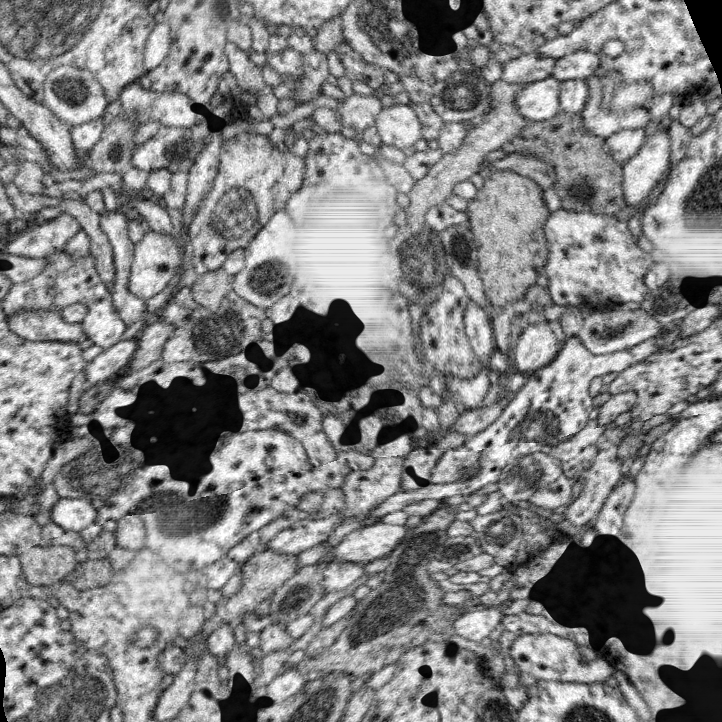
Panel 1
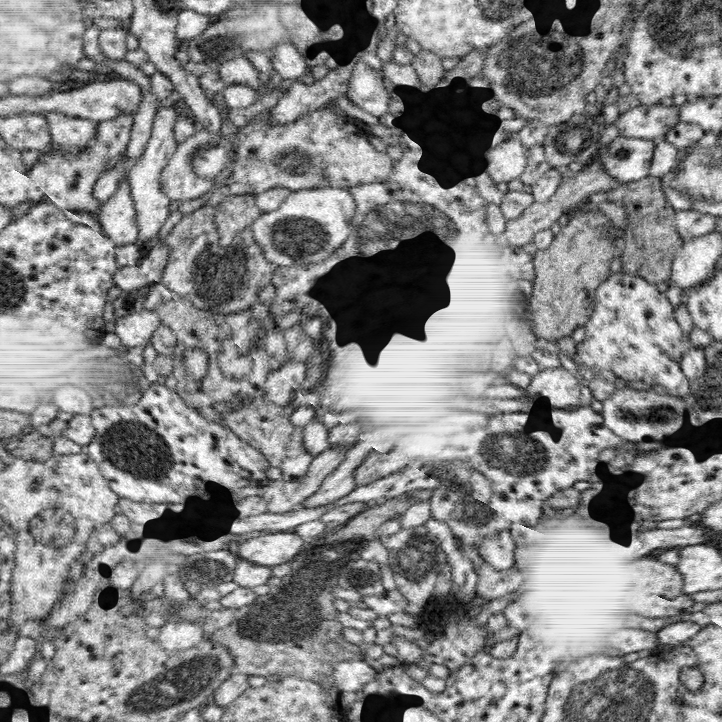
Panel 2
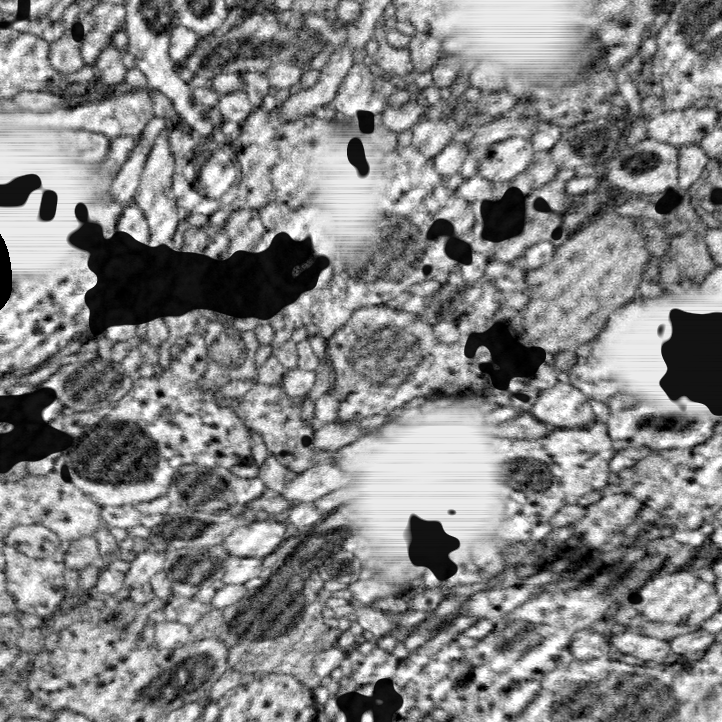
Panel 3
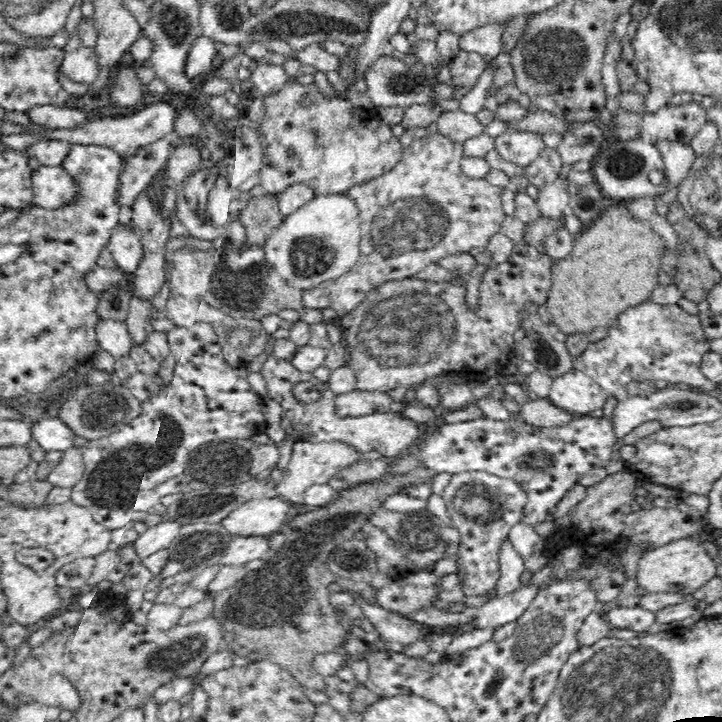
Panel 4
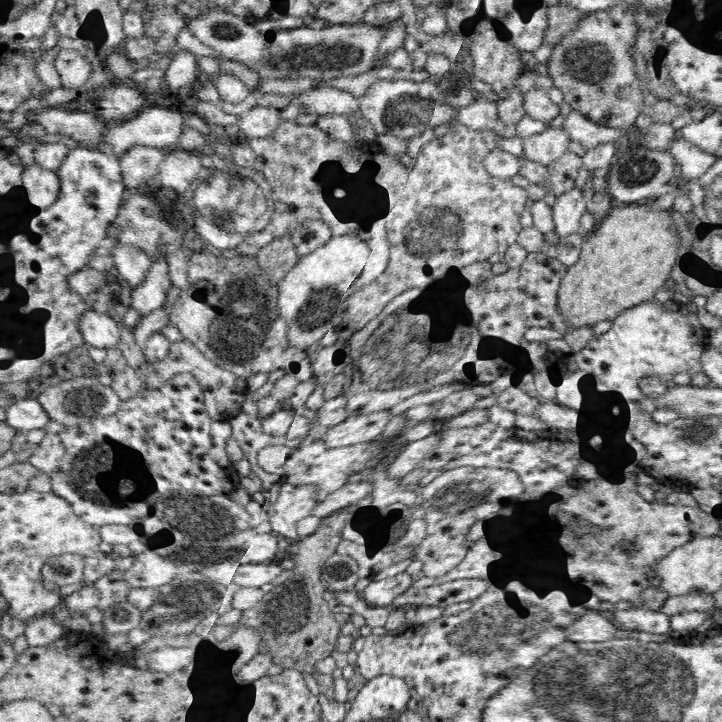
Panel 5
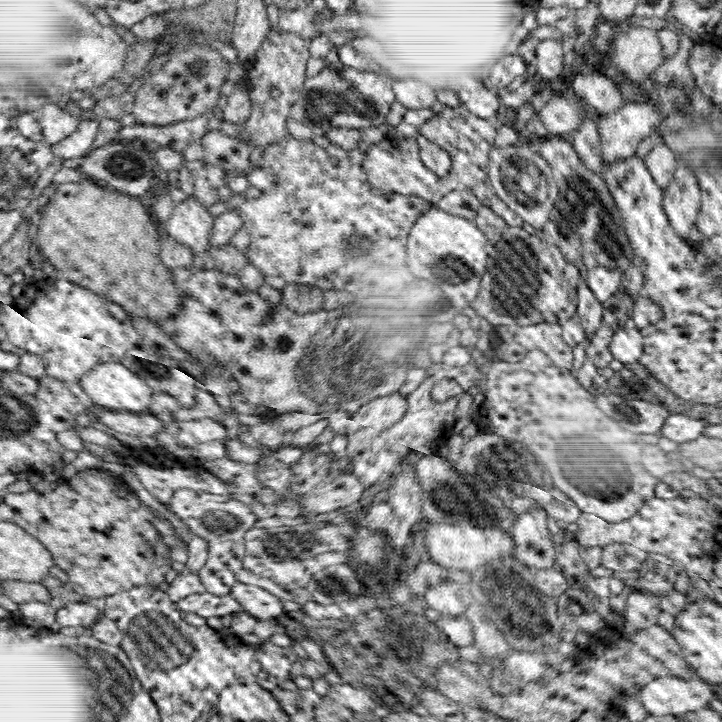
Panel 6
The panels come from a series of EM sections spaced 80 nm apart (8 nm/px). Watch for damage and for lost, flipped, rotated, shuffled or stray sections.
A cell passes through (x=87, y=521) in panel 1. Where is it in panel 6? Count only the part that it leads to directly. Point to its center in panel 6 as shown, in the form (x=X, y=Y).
(x=681, y=428)

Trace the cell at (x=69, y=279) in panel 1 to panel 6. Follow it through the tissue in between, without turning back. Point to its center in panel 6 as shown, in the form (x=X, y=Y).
(x=599, y=283)

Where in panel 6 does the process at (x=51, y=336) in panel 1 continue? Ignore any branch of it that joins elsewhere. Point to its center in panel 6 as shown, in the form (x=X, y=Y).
(x=680, y=206)

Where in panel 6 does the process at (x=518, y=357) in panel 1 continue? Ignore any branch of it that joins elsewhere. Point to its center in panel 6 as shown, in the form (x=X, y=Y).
(x=115, y=387)

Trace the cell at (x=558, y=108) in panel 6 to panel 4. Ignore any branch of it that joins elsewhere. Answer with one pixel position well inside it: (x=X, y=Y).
(x=136, y=130)

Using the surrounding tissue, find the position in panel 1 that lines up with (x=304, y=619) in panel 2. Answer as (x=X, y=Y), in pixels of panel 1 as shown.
(x=417, y=600)

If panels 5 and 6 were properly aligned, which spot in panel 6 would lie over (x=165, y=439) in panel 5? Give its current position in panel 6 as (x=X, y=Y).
(x=546, y=404)

